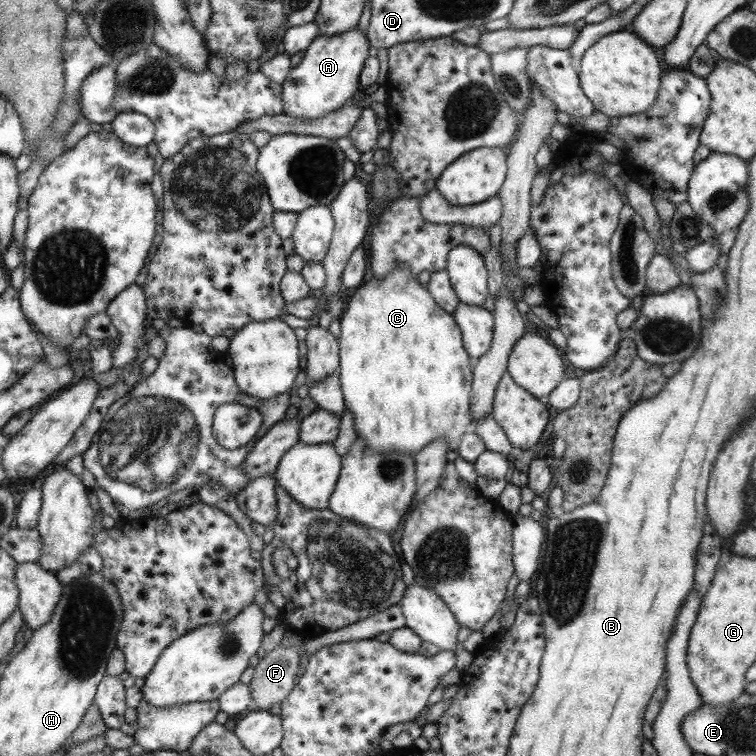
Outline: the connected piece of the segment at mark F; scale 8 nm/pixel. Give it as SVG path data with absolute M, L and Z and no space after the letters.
M284 648L263 653L254 664L254 673L248 686L256 702L256 711L270 711L274 704L281 704L297 685L300 649Z

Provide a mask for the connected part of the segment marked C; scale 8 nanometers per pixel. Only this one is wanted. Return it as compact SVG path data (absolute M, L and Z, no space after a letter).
M405 266L397 268L397 270L391 272L386 278L372 277L368 282L364 282L360 287L357 287L356 293L353 293L354 296L350 298L346 312L342 313L339 318L342 334L340 334L340 338L337 340L340 346L340 365L338 371L340 385L345 408L353 414L357 437L366 440L372 451L378 451L378 453L394 453L394 451L398 451L398 453L412 456L440 438L446 439L451 447L458 445L464 432L467 432L466 426L472 424L470 392L473 392L473 385L470 355L465 350L461 328L458 327L454 316L438 307L436 300L430 295L424 281L418 281L418 279L413 278L412 270L408 270Z

